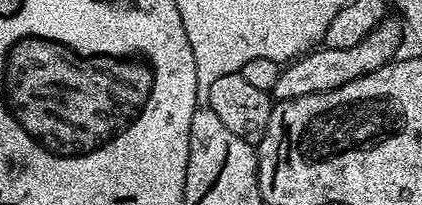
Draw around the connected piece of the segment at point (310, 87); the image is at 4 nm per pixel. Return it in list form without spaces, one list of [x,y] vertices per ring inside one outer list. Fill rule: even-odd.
[[[388,16],[383,19],[361,44],[353,48],[338,50],[337,48],[316,48],[284,65],[277,76],[277,84],[269,91],[275,102],[284,102],[290,98],[309,96],[317,92],[329,92],[333,88],[341,88],[341,84],[349,84],[349,80],[357,80],[369,72],[377,72],[377,68],[387,65],[396,57],[399,50],[399,41],[402,40],[405,30],[400,19]]]

